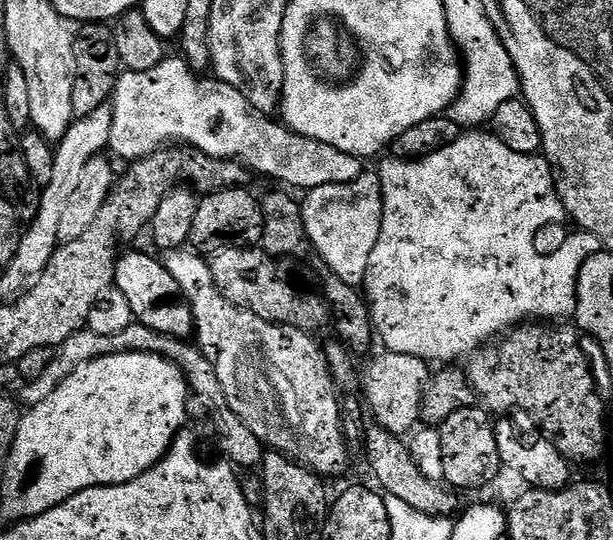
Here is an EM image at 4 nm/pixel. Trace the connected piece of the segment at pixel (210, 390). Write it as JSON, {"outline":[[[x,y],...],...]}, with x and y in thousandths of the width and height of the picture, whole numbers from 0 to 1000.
{"outline":[[[220,594],[192,617],[162,619],[139,609],[108,624],[108,631],[101,631],[98,641],[90,644],[86,667],[70,685],[69,694],[38,711],[39,719],[34,720],[33,731],[29,730],[31,744],[41,756],[60,754],[64,746],[75,743],[75,735],[82,735],[82,728],[88,728],[88,720],[95,720],[95,713],[101,713],[101,706],[108,706],[108,698],[134,683],[134,676],[160,661],[186,661],[192,654],[245,654],[276,665],[303,696],[308,726],[316,733],[318,744],[321,739],[336,759],[352,761],[352,798],[359,804],[359,835],[365,841],[361,844],[385,869],[418,869],[429,859],[434,841],[431,822],[424,820],[421,809],[414,809],[414,802],[408,802],[408,794],[401,794],[401,787],[395,787],[395,780],[375,759],[369,728],[362,728],[362,713],[356,713],[356,691],[349,691],[349,676],[343,676],[343,669],[326,652],[318,633],[266,620],[245,609],[245,602]]]}

